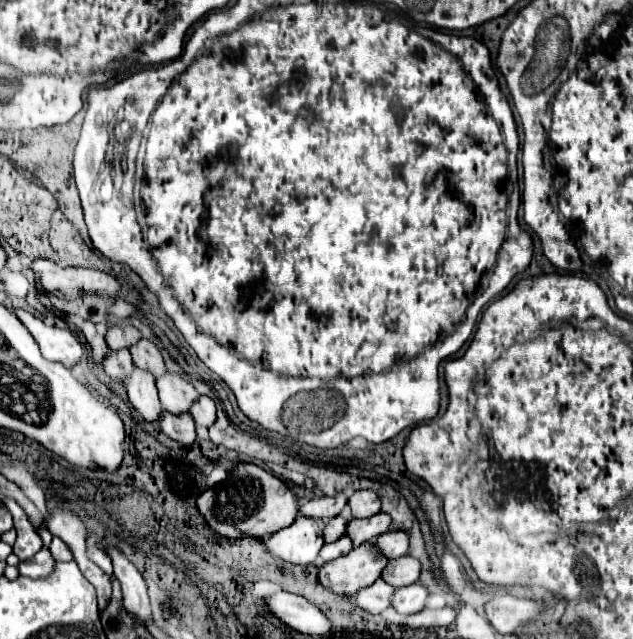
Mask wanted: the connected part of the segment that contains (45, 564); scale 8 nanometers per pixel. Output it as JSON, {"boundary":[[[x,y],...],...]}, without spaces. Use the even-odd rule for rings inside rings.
{"boundary":[[[40,549],[32,559],[28,561],[22,561],[18,565],[20,569],[20,575],[24,577],[30,577],[30,579],[40,579],[40,577],[46,577],[50,575],[50,571],[54,571],[54,557],[48,549]]]}

